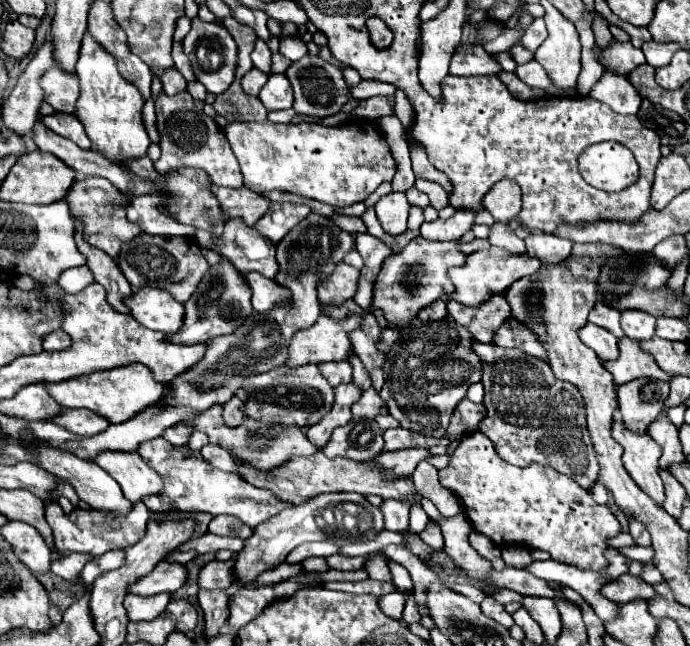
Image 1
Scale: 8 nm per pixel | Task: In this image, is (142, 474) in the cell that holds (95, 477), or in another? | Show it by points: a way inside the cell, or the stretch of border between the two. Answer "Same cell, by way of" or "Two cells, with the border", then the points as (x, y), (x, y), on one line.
Two cells, with the border (94, 461), (95, 464), (98, 464), (119, 483), (125, 498), (129, 499), (132, 504)

